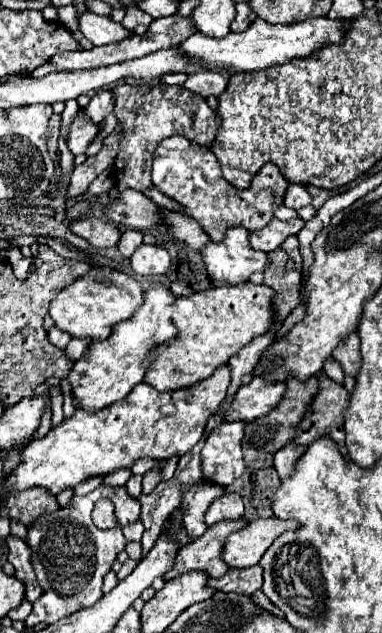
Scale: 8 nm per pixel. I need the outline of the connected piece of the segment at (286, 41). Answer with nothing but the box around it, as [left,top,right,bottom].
[180,16,350,72]

